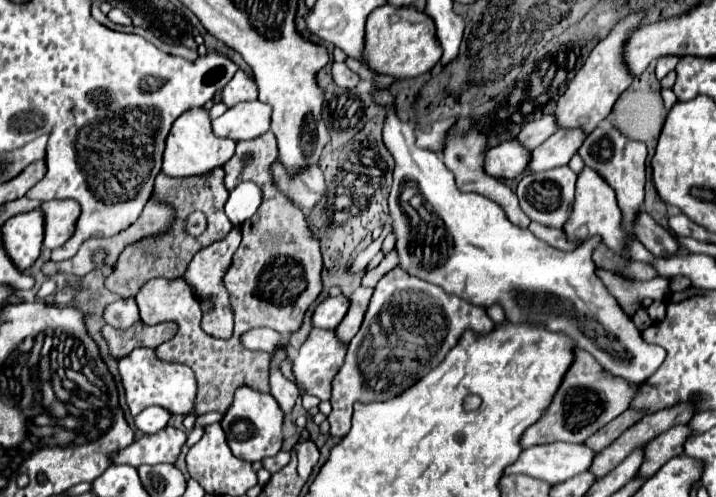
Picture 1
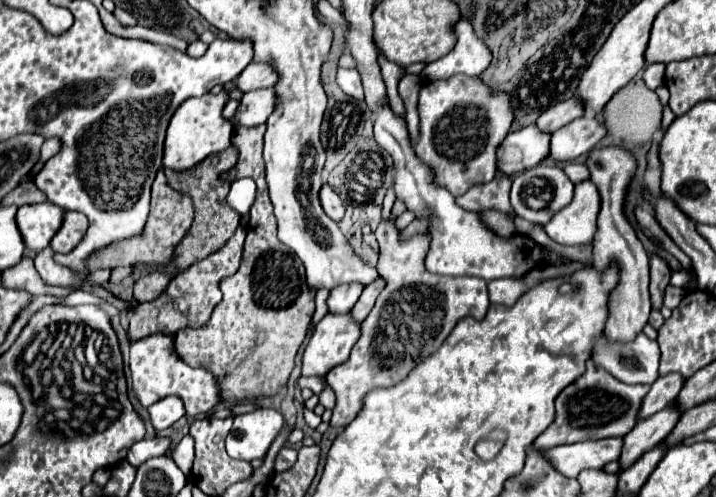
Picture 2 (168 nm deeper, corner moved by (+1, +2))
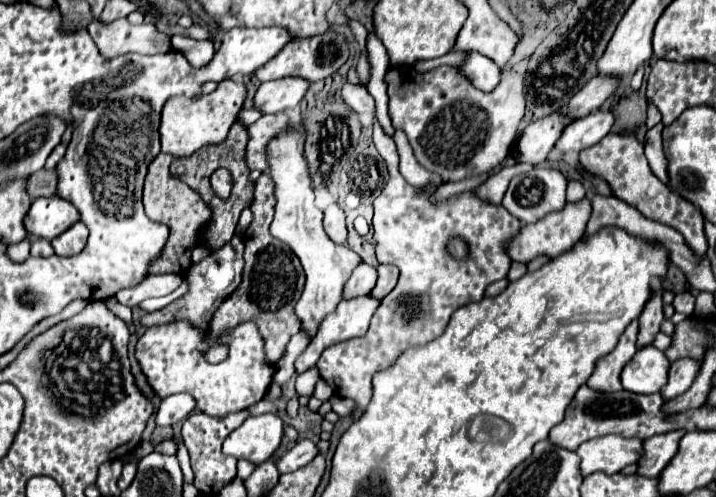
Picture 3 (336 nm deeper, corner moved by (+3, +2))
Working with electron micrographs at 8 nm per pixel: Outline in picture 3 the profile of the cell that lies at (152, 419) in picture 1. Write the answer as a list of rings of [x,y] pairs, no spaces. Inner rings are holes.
[[[188,393],[172,395],[160,403],[160,409],[156,413],[156,423],[160,427],[174,425],[174,423],[186,419],[194,409],[196,409],[196,399],[192,395],[188,395]]]

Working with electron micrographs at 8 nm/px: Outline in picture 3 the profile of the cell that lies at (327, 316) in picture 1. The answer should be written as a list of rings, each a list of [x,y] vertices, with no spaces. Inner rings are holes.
[[[360,263],[352,277],[348,279],[346,287],[344,287],[344,297],[346,299],[352,299],[352,297],[360,297],[360,295],[368,295],[374,285],[376,285],[376,279],[378,279],[378,273],[376,273],[376,267],[368,265],[368,263]]]

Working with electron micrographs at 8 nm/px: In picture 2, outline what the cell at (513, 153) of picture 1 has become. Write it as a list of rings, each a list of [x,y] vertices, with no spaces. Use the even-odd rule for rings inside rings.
[[[534,125],[508,133],[496,151],[496,167],[508,177],[532,169],[548,155],[548,145],[550,135],[538,131]]]

